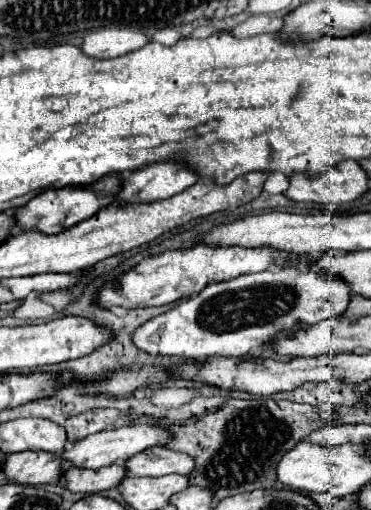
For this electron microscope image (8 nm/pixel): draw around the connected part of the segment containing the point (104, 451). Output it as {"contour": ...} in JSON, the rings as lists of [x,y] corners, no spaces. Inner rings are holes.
{"contour":[[[131,424],[131,426],[121,426],[115,430],[103,430],[97,434],[91,434],[79,442],[75,442],[73,450],[63,452],[63,458],[69,460],[71,464],[79,468],[103,468],[111,464],[125,464],[129,458],[139,454],[141,450],[149,450],[153,446],[167,446],[173,434],[167,428],[155,426],[155,424]]]}

